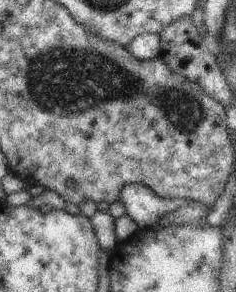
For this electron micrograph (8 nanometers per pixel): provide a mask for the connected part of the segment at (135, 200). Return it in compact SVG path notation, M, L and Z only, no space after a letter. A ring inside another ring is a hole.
M141 184L122 185L117 200L125 206L125 214L127 214L131 220L135 221L141 230L143 228L155 226L155 222L159 219L159 217L168 211L177 209L184 202L182 198L173 198L167 201L167 198L158 196L152 189Z

